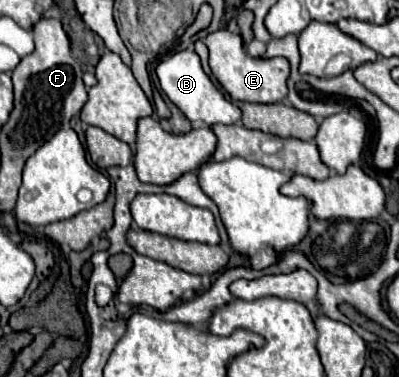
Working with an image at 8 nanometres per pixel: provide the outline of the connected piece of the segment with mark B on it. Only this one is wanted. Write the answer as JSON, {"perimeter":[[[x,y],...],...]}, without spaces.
{"perimeter":[[[175,51],[163,55],[155,73],[159,77],[165,95],[187,115],[189,121],[201,121],[205,125],[213,125],[213,123],[233,125],[241,119],[239,107],[235,107],[229,99],[225,99],[225,95],[211,83],[207,73],[201,69],[199,55],[195,51]]]}

